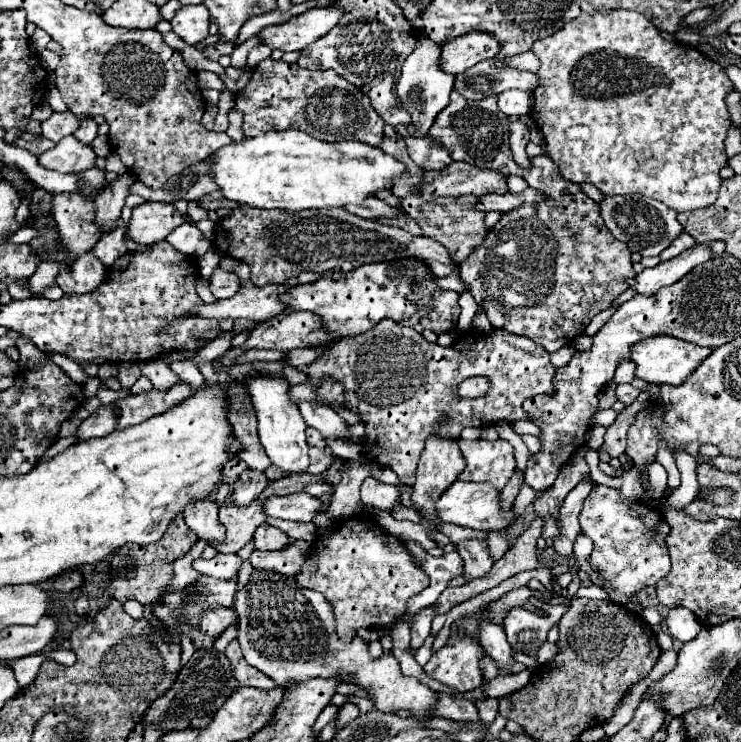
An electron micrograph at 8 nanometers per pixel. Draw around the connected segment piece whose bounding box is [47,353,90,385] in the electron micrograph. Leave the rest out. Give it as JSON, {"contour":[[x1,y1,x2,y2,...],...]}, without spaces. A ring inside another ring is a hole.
{"contour":[[47,353,51,360,58,365,73,381,83,385,90,379,89,376,85,375,83,370,76,362,63,357,64,355,59,353]]}

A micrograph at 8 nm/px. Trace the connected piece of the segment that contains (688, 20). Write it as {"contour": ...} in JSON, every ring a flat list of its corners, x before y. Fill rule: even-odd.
{"contour":[[698,9,698,11,692,11,690,15,686,15,684,19,682,19,682,23,684,25,698,25,698,23,704,23,706,19,708,19,708,15,712,13,712,9]]}

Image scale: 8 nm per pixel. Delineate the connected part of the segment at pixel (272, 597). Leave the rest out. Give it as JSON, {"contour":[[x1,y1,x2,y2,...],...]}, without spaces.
{"contour":[[254,569,248,583,236,593,236,601,234,601,234,609,238,613,240,619,240,627,286,627,284,635,276,635,278,639,274,639,274,635,252,635,246,631,254,631,254,629,242,629,242,637,240,637,240,647,242,653,246,657,246,661,250,665,254,665,256,669,260,669,262,673,266,673,270,679,274,679,280,687,290,685,292,681,308,681,314,677,322,677,322,679,330,679,330,677,340,677,344,683,352,683,356,687,360,687,362,691,366,691,372,697,372,703,378,711,382,713,398,713,400,709,410,711,410,717,416,717,418,721,426,721,432,715,434,705,438,703,438,693,432,691,428,685,420,683,414,677,406,677,402,675,400,663,392,653,382,653,378,659,372,659,368,653,368,643,362,641,360,637,354,637,352,641,342,641,336,635,336,621,334,621,334,609,330,607,330,601,324,599,322,593,318,591,310,591,304,589,294,577,288,575,280,575,274,571,260,571]]}

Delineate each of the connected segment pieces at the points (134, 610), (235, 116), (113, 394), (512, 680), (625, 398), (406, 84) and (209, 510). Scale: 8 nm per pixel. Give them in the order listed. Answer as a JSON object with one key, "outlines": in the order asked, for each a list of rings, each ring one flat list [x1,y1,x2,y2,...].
{"outlines":[[[130,601,130,603,124,603,124,609,126,609,134,619,146,619,152,607,142,607,142,605,138,605,138,603]],[[230,109,228,121,230,121,228,131,234,131,234,141,242,141,244,139,244,133,242,133,242,113,236,111,236,109]],[[100,386,98,389,96,397,100,400,101,404,112,403,118,399,122,399,130,395,130,390,121,389,119,391,113,391,105,388,104,386]],[[524,669,522,673,516,673,516,675,498,675,494,679,486,679,484,683,484,693,488,697,504,697,508,693,514,693,518,689,522,689,526,683,530,681,530,671]],[[618,385,616,395,618,395,618,399,620,399,622,403,630,405,630,403,640,395,640,391,638,391,638,389,634,389,632,385]],[[420,33,418,47,404,61,402,75,400,75,400,81,396,85,396,93,400,95,404,109,412,115,412,123,410,125,398,125,398,131,396,133,400,137,410,137,410,135,424,137,424,135,428,135,428,129,432,127,436,115,450,101,450,93,454,89,454,77,452,75,446,75,438,67,438,55,440,55,440,47,436,43,430,43,430,39,426,39,426,33]],[[212,495,194,499,184,507,186,525,206,543,224,541,224,527,218,521,218,503]]]}

